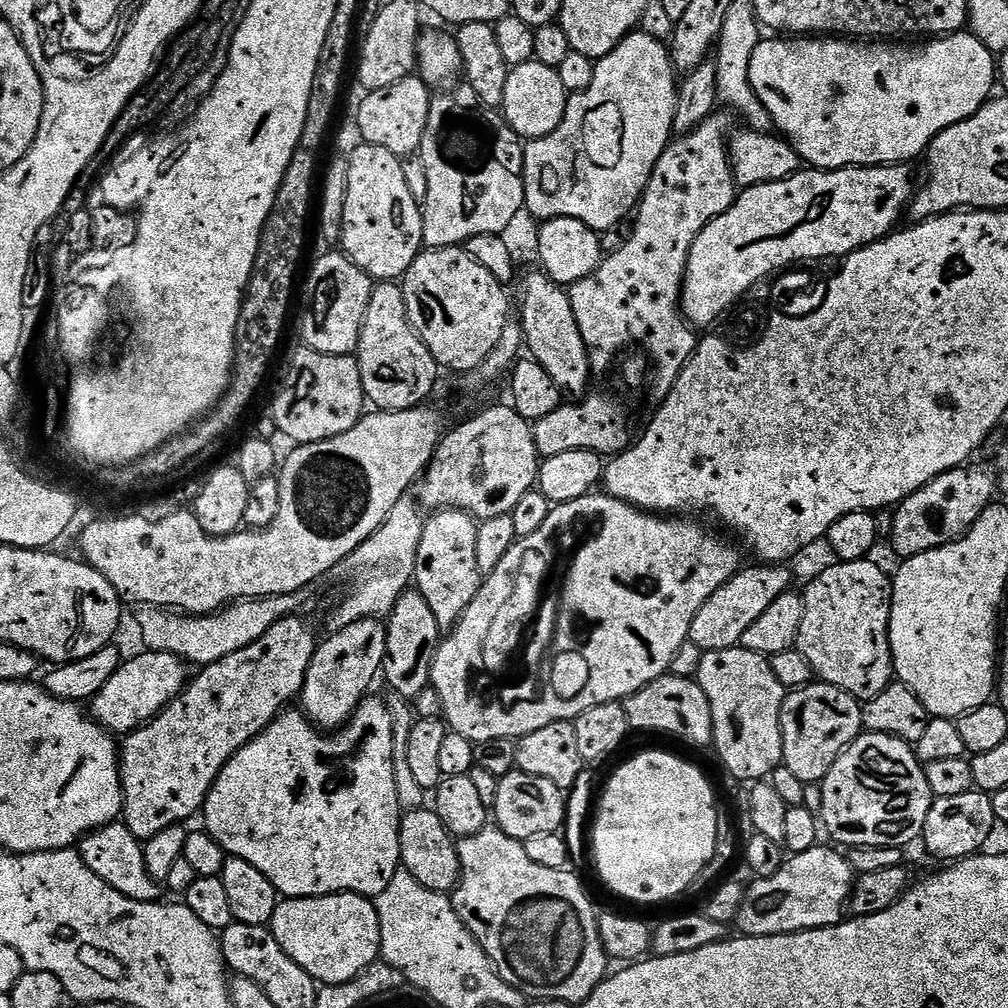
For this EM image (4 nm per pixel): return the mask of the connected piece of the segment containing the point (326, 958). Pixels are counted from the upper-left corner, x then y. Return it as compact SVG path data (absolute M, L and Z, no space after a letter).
M353 892L281 899L272 915L270 930L284 953L324 986L350 982L354 974L362 974L366 966L381 959L375 903Z

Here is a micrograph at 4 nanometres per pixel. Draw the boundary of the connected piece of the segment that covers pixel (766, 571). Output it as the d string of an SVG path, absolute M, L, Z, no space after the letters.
M760 562L755 566L757 568L741 567L721 588L714 590L714 594L710 594L710 598L706 598L706 602L702 602L702 606L694 614L694 622L690 622L688 639L703 653L724 654L727 653L727 648L735 649L742 634L746 634L748 627L766 611L766 606L770 606L774 598L793 587L792 576L784 569L787 567L767 562Z

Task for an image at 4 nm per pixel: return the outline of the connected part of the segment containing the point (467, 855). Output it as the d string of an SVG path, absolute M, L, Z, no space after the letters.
M489 826L478 830L478 834L461 836L456 840L456 853L460 863L460 880L450 893L452 908L458 914L460 921L466 926L470 935L482 946L482 950L490 958L490 962L496 968L496 972L514 990L518 990L529 1001L553 1000L554 1002L566 1002L570 1006L583 1005L585 1000L590 998L590 994L600 983L609 975L610 957L608 951L602 946L600 935L596 929L598 919L597 909L592 909L592 900L584 893L584 888L580 885L578 877L572 873L572 870L559 868L558 870L546 870L546 866L538 866L526 854L523 843L514 838L510 838L499 826Z

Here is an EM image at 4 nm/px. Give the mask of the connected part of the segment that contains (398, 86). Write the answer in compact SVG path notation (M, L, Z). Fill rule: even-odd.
M416 74L402 78L402 82L394 82L394 86L367 93L363 97L365 100L356 108L359 139L366 144L383 146L390 150L390 154L401 158L419 153L422 134L426 134L426 118L430 118L432 97L429 85Z

